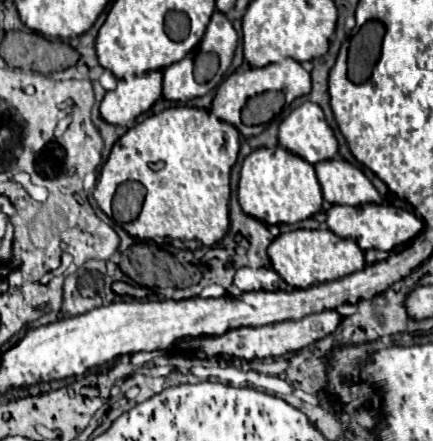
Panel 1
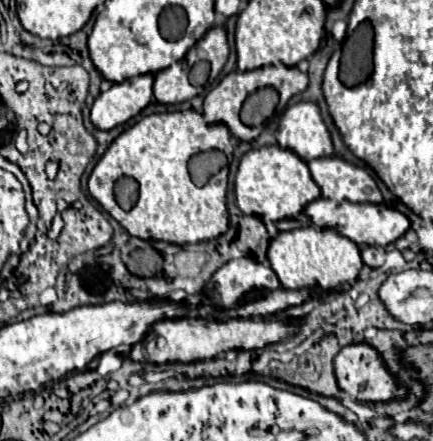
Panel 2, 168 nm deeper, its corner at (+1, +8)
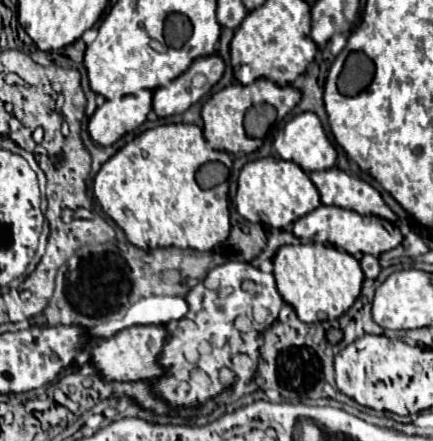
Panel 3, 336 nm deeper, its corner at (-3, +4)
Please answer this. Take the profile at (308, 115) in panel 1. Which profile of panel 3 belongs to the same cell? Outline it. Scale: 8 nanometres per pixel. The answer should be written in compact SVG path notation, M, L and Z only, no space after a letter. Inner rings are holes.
M303 112L283 128L283 146L275 146L283 160L299 164L305 172L333 168L337 152L327 140L321 120L313 112Z

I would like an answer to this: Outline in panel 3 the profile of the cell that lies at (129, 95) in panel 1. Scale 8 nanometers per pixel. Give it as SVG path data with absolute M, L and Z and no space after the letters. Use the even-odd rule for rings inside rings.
M139 90L137 94L107 100L89 120L91 138L101 146L117 142L123 134L145 122L147 114L151 112L151 98L151 90Z

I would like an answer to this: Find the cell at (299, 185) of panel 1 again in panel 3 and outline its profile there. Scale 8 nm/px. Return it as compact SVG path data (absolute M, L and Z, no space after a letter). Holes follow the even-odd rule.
M267 156L253 162L247 162L239 176L239 188L235 196L239 214L249 222L269 224L279 230L287 230L297 218L309 214L321 206L321 196L315 184L309 180L307 172L301 170L295 162L283 160L279 156Z

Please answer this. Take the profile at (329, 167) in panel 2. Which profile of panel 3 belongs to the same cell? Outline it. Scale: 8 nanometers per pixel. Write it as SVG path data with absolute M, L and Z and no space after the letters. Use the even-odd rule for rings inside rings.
M339 168L311 172L309 178L317 186L323 204L349 208L359 214L375 214L391 222L397 220L381 194L361 178L355 178Z

